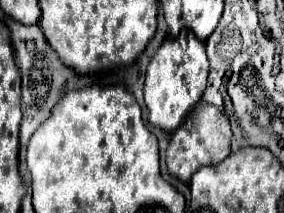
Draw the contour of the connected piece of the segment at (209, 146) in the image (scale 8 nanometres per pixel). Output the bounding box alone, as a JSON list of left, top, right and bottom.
[166,101,232,181]

